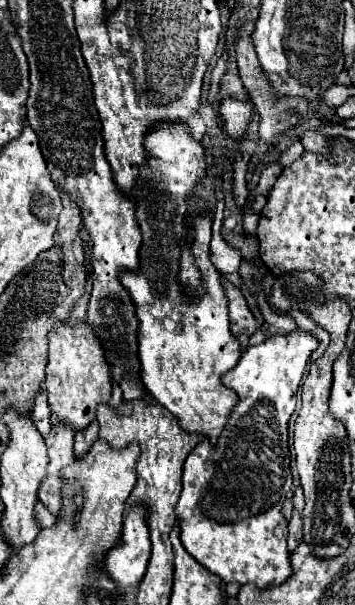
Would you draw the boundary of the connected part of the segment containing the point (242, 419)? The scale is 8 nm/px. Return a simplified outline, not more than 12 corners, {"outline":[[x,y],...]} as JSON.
{"outline":[[313,332],[271,334],[187,456],[185,550],[225,584],[291,574],[287,422]]}

